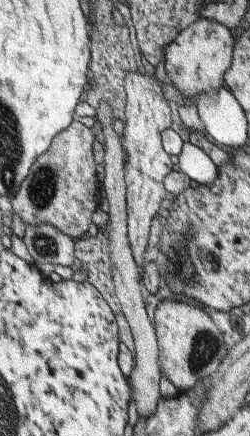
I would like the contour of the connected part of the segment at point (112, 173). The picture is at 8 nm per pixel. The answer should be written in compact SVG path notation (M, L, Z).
M101 102L99 109L96 109L95 118L100 123L101 132L100 139L104 145L104 169L105 178L103 179L103 191L107 195L107 203L109 203L108 216L109 223L106 228L106 234L110 239L110 258L112 259L112 278L115 286L115 297L121 304L122 314L126 318L130 331L133 334L135 345L135 365L133 371L129 374L129 381L133 383L133 397L137 404L137 411L140 417L150 416L156 409L162 395L159 391L159 382L163 377L160 366L159 345L157 345L157 337L155 337L155 327L147 314L145 305L145 293L142 285L142 272L138 267L138 263L134 260L132 249L128 240L128 215L126 204L126 181L124 163L126 155L120 136L113 129L113 111L107 102Z

